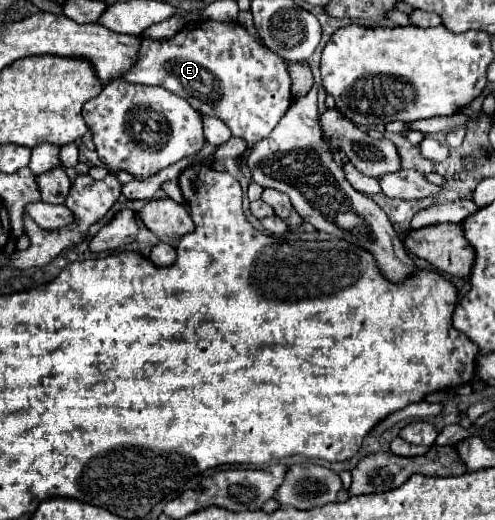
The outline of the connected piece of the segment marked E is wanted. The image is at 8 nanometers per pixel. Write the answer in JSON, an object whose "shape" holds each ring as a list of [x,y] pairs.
{"shape":[[[190,22],[170,38],[154,40],[142,36],[134,66],[118,78],[146,86],[164,86],[166,90],[190,102],[190,106],[194,106],[194,110],[198,110],[200,114],[218,116],[230,128],[232,136],[246,140],[248,150],[278,126],[280,118],[286,114],[292,102],[290,76],[284,60],[262,46],[258,40],[254,40],[238,22]]]}

